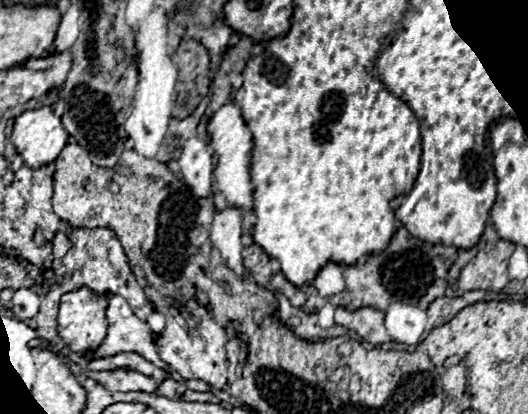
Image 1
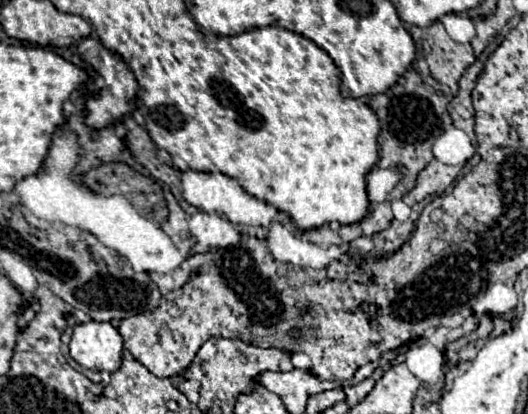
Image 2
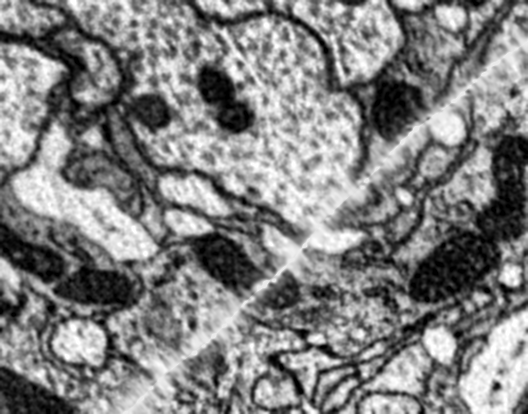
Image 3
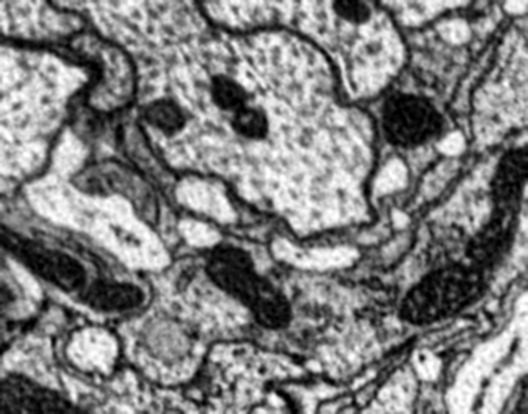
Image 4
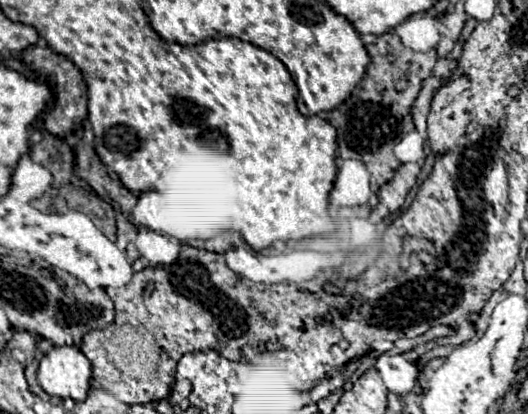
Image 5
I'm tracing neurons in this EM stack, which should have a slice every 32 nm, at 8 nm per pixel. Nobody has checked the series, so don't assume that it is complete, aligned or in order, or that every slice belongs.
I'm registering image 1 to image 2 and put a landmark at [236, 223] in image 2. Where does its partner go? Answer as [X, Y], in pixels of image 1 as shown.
[214, 179]

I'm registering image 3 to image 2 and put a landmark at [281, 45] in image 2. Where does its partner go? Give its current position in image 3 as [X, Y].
[278, 32]

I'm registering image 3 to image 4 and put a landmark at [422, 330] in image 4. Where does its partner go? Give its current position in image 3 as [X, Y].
[436, 308]

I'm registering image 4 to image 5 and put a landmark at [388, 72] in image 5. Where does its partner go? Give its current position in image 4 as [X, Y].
[427, 68]

